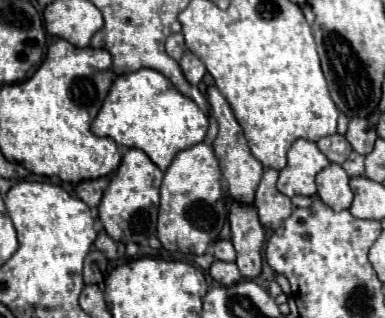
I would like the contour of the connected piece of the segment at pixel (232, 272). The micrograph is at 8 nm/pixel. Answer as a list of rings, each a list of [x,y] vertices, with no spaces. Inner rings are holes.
[[[218,259],[212,263],[212,267],[210,267],[208,273],[220,285],[234,285],[234,283],[238,283],[242,279],[236,263],[226,263],[226,261],[218,261]]]

